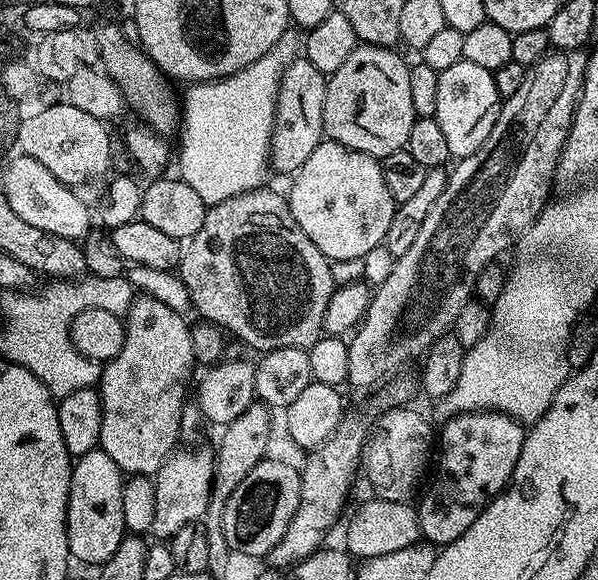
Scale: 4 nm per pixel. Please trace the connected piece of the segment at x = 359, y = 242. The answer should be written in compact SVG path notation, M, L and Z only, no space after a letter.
M323 140L307 156L307 164L292 175L293 182L287 189L287 201L291 208L291 216L295 216L295 224L303 228L307 240L323 252L323 256L333 262L346 262L356 258L368 259L368 254L376 246L380 247L387 236L387 228L391 228L391 216L395 216L398 203L393 201L391 191L387 189L387 180L383 180L383 168L378 159L363 152L355 152L338 142Z

